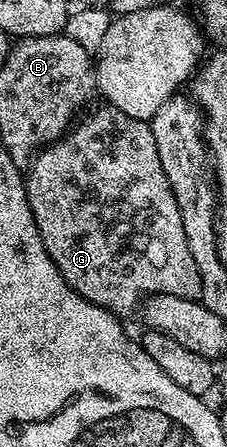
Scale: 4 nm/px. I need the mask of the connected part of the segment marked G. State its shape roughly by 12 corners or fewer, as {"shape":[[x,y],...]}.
{"shape":[[86,112],[24,174],[108,313],[201,295],[153,126]]}

